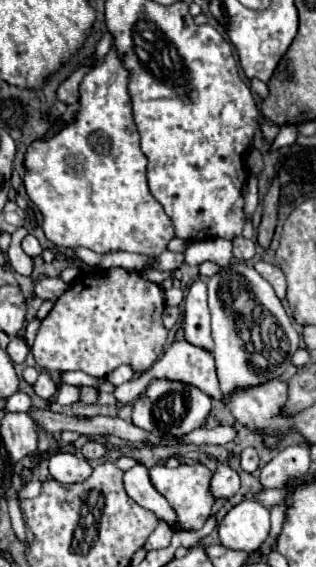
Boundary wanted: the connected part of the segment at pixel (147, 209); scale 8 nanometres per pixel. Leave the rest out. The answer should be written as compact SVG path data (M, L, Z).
M114 48L110 50L110 54L104 58L104 62L96 68L92 68L84 80L80 82L80 112L74 120L74 124L66 126L62 132L58 132L54 138L50 140L34 140L24 156L24 188L28 192L28 198L38 206L38 210L44 216L44 234L50 242L54 242L56 246L68 246L68 248L90 248L98 254L106 254L106 252L116 252L116 250L124 250L124 252L136 252L136 254L146 254L146 256L158 256L166 250L166 244L174 238L174 228L170 218L166 216L164 208L154 200L154 196L148 190L146 184L146 156L140 152L140 136L136 130L136 124L132 120L132 104L130 104L130 96L128 96L128 72L124 70L124 66L120 64L120 58L116 56Z

